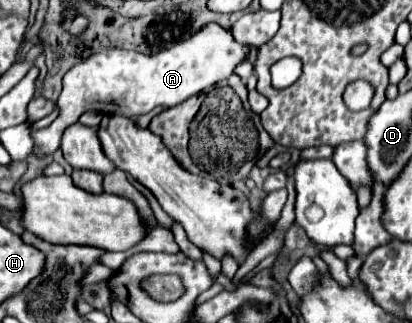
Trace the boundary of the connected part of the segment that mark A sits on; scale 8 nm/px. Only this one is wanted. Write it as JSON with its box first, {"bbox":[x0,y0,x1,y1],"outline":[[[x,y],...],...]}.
{"bbox":[33,23,249,157],"outline":[[[217,23],[205,25],[201,31],[193,33],[187,41],[175,43],[157,55],[141,55],[127,49],[109,49],[95,53],[93,57],[77,63],[63,77],[63,91],[57,99],[59,117],[41,131],[35,131],[33,153],[37,157],[51,155],[59,149],[61,133],[67,125],[77,123],[85,111],[97,113],[123,113],[127,117],[149,113],[151,109],[163,105],[179,105],[185,99],[213,87],[217,81],[227,79],[233,69],[245,59],[249,47],[237,43],[227,29]]]}

